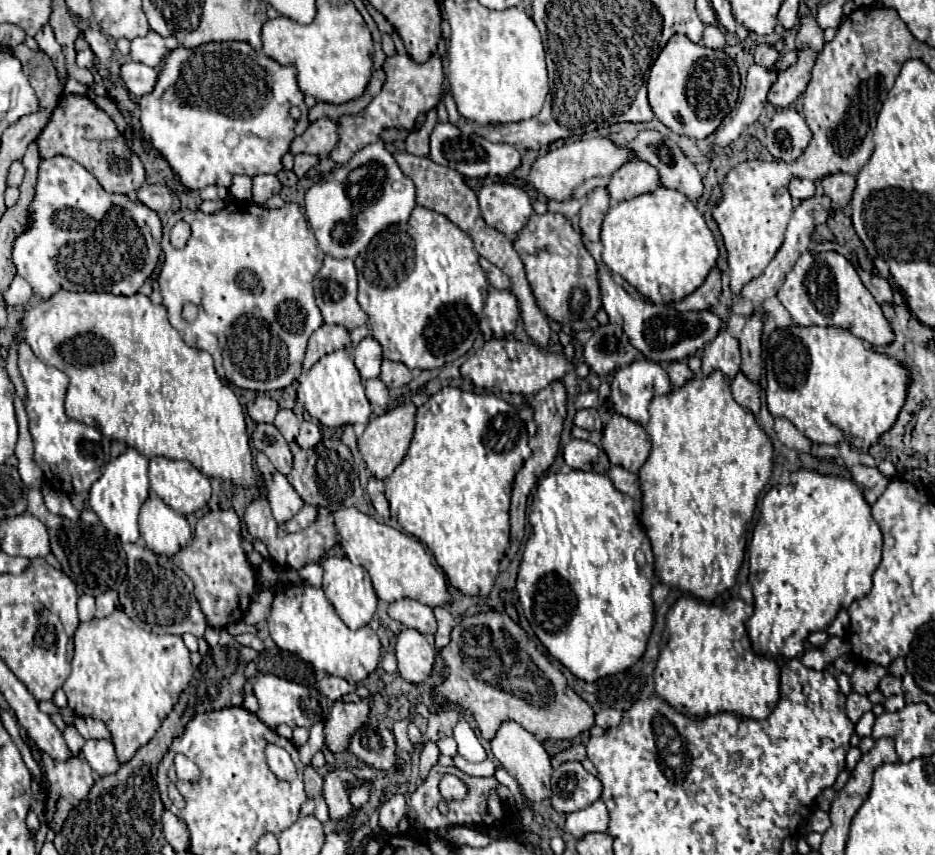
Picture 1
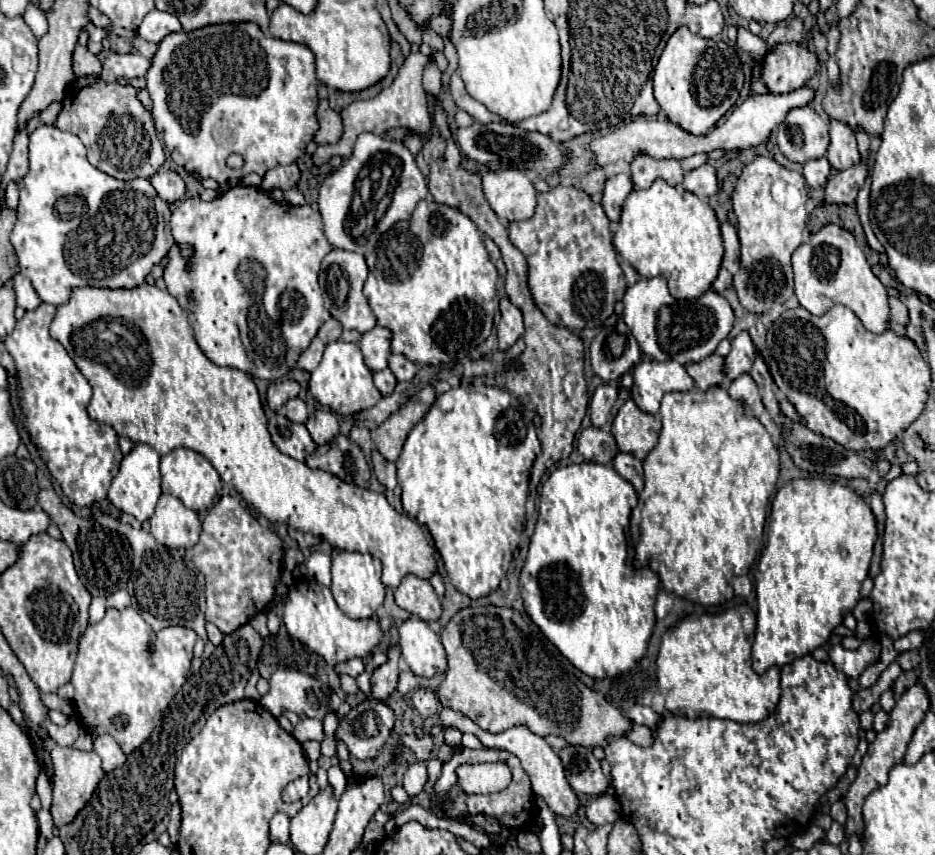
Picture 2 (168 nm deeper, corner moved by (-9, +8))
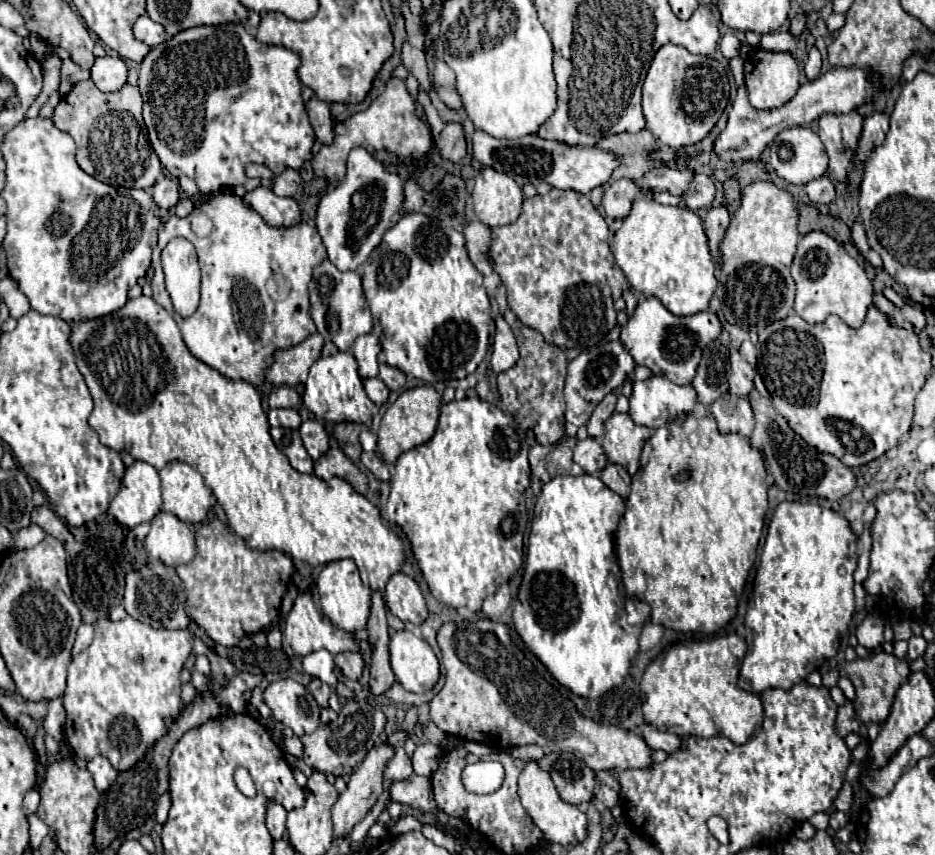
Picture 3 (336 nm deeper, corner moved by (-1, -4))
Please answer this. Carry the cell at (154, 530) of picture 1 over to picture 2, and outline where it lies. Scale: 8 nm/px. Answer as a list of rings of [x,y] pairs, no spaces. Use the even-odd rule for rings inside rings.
[[[162,494],[150,518],[152,536],[168,548],[190,548],[198,542],[200,520],[198,514],[186,508],[176,496]]]

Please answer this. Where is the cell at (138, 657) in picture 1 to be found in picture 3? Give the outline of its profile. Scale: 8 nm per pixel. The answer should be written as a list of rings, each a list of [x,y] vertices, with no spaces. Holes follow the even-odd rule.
[[[132,616],[124,620],[108,620],[102,618],[94,626],[94,642],[72,658],[68,666],[68,688],[64,692],[64,708],[66,708],[66,742],[74,750],[74,754],[82,760],[92,760],[102,754],[110,760],[110,764],[118,770],[130,770],[138,760],[146,756],[146,752],[160,740],[170,724],[182,712],[180,698],[180,672],[184,660],[192,652],[194,636],[190,630],[168,630],[168,628],[152,628]]]

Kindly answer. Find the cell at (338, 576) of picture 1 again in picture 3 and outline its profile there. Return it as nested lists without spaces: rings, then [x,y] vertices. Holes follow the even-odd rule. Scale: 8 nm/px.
[[[350,558],[326,564],[324,570],[320,572],[316,584],[318,584],[318,596],[320,596],[322,612],[336,628],[350,632],[350,634],[366,628],[368,614],[370,614],[370,592],[372,590],[360,580],[358,568]]]

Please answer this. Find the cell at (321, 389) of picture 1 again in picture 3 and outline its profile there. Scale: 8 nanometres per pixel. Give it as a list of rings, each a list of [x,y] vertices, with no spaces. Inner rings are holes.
[[[338,352],[334,356],[318,358],[314,362],[314,366],[310,368],[310,376],[305,383],[302,402],[308,410],[312,410],[316,416],[328,422],[366,424],[379,412],[379,407],[366,396],[362,380],[356,370],[356,360],[348,352]]]

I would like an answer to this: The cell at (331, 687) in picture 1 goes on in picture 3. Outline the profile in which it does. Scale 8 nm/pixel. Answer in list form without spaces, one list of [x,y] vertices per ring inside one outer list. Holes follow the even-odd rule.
[[[340,652],[336,656],[336,666],[352,680],[358,680],[364,670],[364,660],[360,652]]]

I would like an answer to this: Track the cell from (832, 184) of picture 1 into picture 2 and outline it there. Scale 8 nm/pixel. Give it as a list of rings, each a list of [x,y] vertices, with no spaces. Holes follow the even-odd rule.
[[[830,122],[830,146],[826,158],[834,170],[846,170],[860,162],[854,132],[842,122]]]

